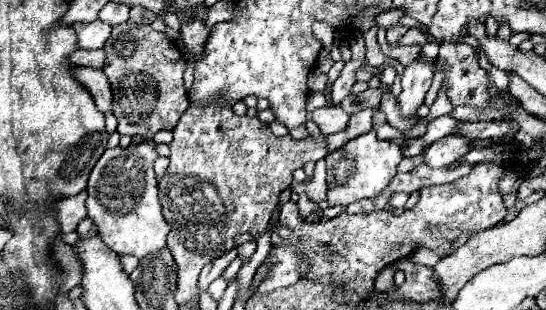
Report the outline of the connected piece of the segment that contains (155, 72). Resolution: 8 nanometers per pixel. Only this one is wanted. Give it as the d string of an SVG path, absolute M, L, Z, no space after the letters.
M126 21L114 27L110 39L104 45L104 53L104 73L112 83L118 133L152 139L162 129L174 129L180 115L190 105L182 81L186 61L178 45L164 33L154 31L150 25L136 25L134 21Z

